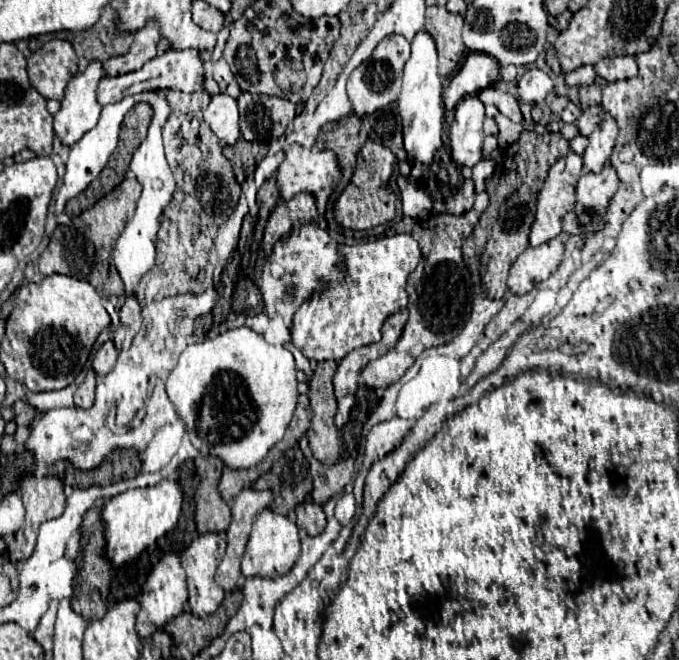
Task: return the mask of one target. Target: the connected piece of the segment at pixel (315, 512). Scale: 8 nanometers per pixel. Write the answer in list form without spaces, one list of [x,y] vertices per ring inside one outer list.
[[[310,499],[300,503],[296,507],[296,525],[298,525],[298,529],[302,529],[310,537],[322,533],[326,527],[326,517],[324,517],[322,507]]]

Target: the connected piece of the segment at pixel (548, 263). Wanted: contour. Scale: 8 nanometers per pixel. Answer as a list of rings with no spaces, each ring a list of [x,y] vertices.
[[[552,239],[538,247],[528,247],[510,267],[508,289],[516,295],[524,295],[540,281],[548,279],[562,261],[564,245],[560,239]]]

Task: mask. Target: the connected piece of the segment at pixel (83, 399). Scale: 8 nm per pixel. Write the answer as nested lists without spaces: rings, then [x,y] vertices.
[[[88,371],[86,381],[76,389],[74,403],[80,409],[90,409],[94,405],[94,391],[96,391],[96,373]]]

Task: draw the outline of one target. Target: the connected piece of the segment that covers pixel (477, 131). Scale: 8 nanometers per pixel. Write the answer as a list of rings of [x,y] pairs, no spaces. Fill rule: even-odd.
[[[464,97],[450,127],[450,157],[458,167],[474,167],[482,159],[484,105],[478,97]]]

